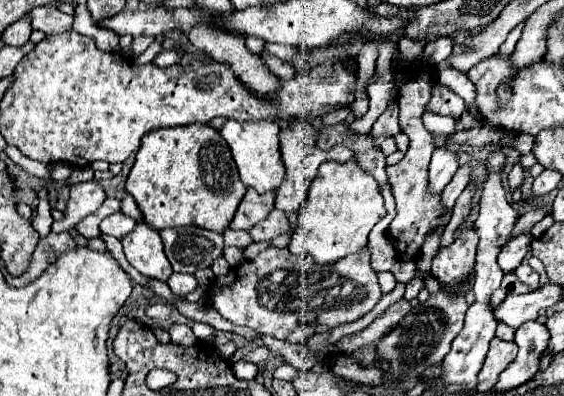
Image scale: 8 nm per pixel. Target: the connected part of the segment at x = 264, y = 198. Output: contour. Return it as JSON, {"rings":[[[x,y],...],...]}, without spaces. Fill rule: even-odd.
{"rings":[[[247,190],[247,194],[243,196],[229,228],[233,228],[233,230],[251,230],[251,226],[265,220],[265,216],[271,212],[273,198],[275,198],[275,192],[259,194],[257,190]]]}

